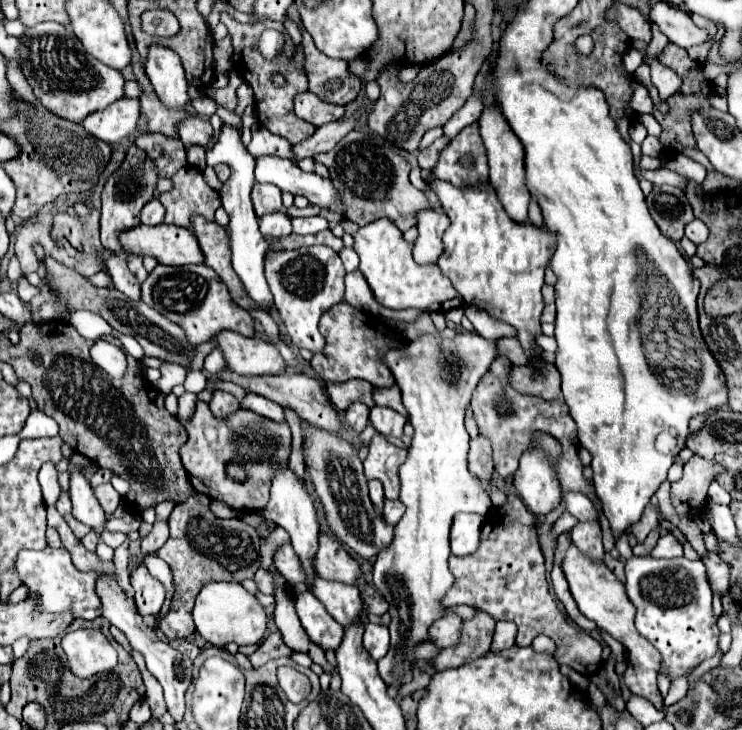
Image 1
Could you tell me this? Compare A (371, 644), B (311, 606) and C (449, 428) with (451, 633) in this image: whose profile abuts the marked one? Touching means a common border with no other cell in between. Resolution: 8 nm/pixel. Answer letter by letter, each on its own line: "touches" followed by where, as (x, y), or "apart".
A: apart
B: apart
C: touches (431, 625)

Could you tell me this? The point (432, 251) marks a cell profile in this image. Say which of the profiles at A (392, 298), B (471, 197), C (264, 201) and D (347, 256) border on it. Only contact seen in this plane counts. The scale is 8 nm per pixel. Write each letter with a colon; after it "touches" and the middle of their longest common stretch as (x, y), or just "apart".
A: touches (416, 261)
B: touches (442, 236)
C: apart
D: apart

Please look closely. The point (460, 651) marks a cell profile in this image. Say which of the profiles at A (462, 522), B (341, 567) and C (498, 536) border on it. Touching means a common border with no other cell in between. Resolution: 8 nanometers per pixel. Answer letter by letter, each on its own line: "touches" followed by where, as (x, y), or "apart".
A: apart
B: apart
C: touches (488, 613)

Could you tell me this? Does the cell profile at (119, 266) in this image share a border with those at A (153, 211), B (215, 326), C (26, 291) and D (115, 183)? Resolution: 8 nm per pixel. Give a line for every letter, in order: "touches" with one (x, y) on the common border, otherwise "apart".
A: apart
B: touches (140, 291)
C: apart
D: touches (116, 253)

